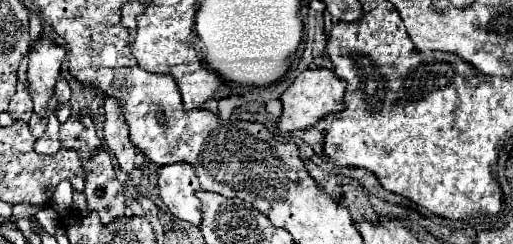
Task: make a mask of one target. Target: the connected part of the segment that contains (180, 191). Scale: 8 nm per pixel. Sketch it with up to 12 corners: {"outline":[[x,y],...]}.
{"outline":[[192,165],[162,167],[158,189],[174,217],[200,225]]}

